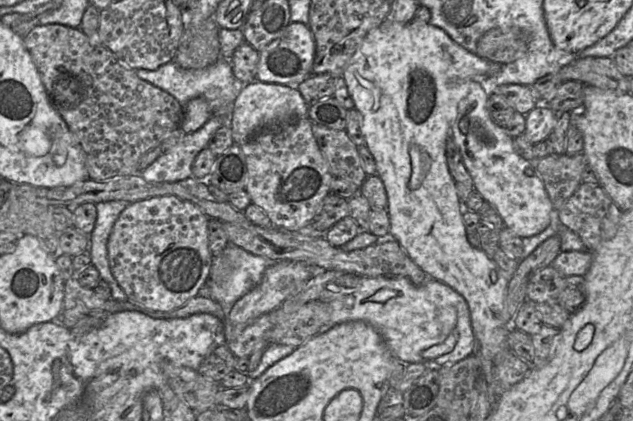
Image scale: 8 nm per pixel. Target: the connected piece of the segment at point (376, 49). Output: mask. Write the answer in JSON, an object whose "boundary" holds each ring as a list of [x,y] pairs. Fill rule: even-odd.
{"boundary":[[[386,19],[379,27],[371,30],[365,36],[347,64],[342,76],[348,92],[353,99],[354,109],[361,114],[361,132],[365,138],[366,146],[374,158],[376,175],[380,177],[385,187],[388,199],[387,212],[390,221],[391,237],[397,240],[406,254],[420,269],[426,272],[432,279],[448,285],[465,299],[470,311],[472,330],[476,339],[476,349],[480,350],[481,356],[491,361],[494,360],[499,352],[508,348],[507,340],[512,329],[512,323],[504,322],[504,302],[510,279],[507,278],[507,274],[481,248],[475,248],[468,242],[462,219],[463,206],[457,195],[455,181],[447,166],[445,150],[451,127],[457,117],[458,104],[468,94],[470,83],[477,82],[482,86],[487,86],[487,80],[494,76],[500,70],[501,66],[502,64],[489,61],[477,56],[475,53],[469,52],[453,41],[443,29],[429,22],[412,20],[408,23],[398,23]]]}

